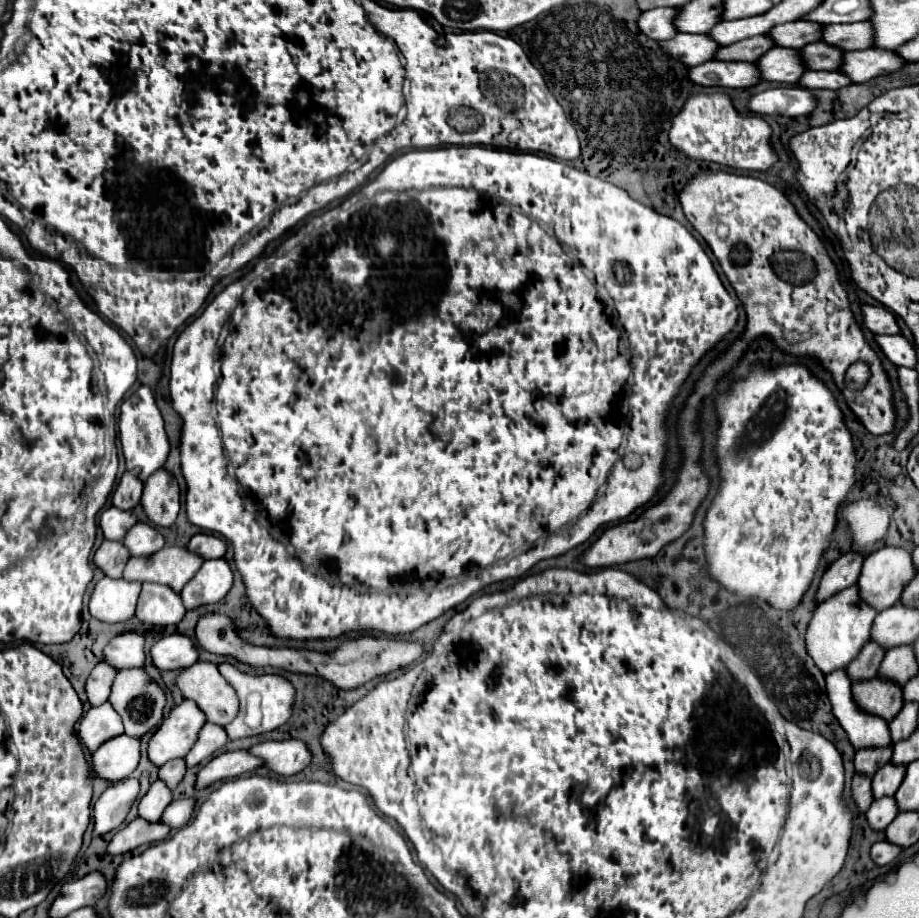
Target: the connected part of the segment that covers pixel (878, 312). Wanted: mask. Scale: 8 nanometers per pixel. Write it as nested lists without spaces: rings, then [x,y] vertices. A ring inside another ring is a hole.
[[[861,305],[861,315],[863,315],[863,325],[871,333],[879,333],[879,335],[895,335],[895,333],[899,333],[895,317],[885,307]]]

